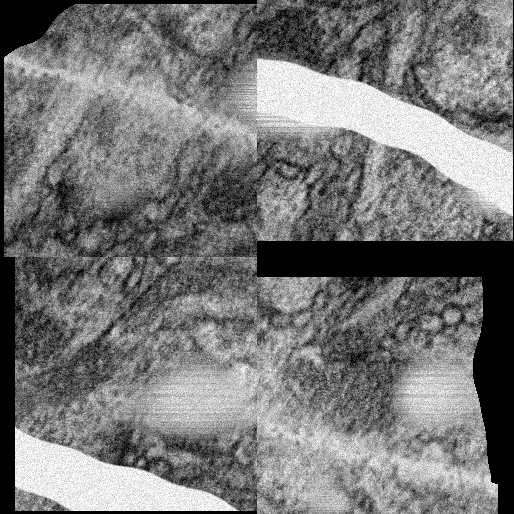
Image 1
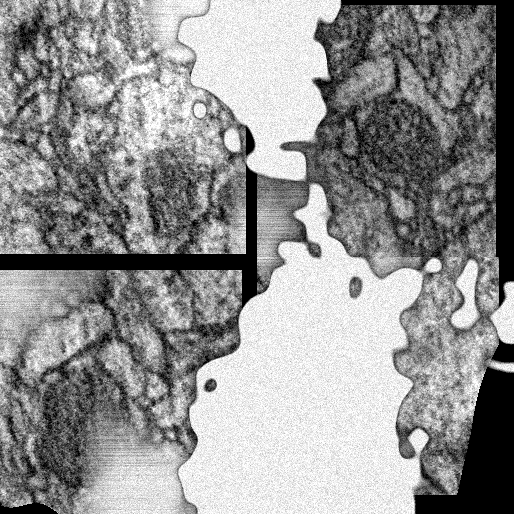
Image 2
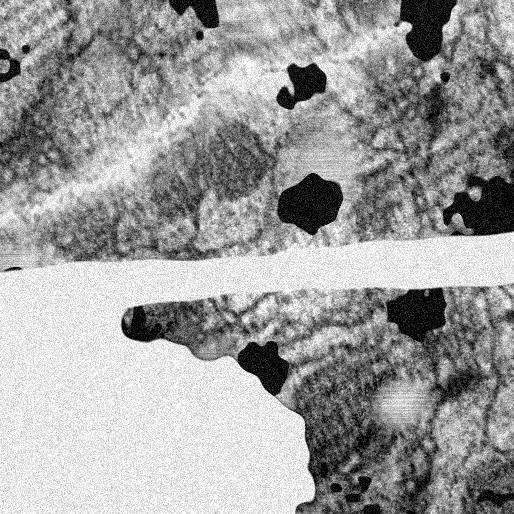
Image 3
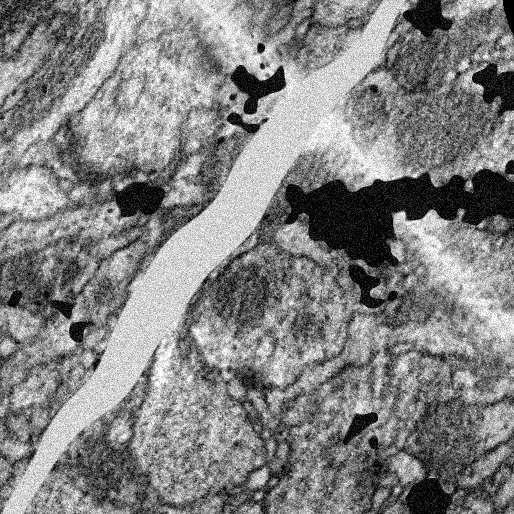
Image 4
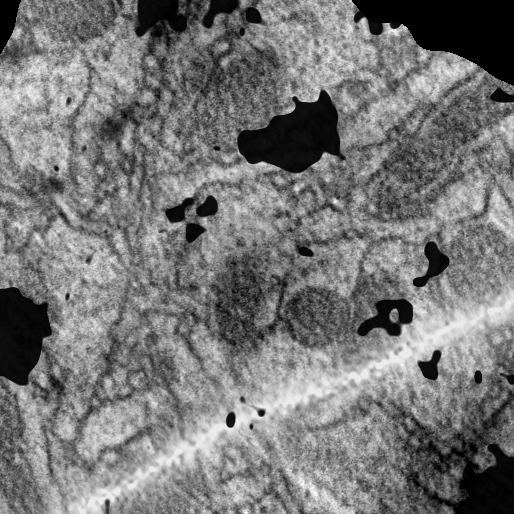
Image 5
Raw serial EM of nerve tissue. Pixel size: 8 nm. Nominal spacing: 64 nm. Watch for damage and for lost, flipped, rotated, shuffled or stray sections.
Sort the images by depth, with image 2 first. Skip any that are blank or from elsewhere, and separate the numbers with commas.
2, 5, 3, 1, 4

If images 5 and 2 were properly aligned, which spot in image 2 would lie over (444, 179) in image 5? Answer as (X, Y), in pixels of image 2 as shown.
(353, 58)

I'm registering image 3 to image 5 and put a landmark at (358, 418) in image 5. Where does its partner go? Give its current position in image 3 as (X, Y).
(181, 33)

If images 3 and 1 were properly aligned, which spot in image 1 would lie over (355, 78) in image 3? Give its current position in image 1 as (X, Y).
(395, 21)

